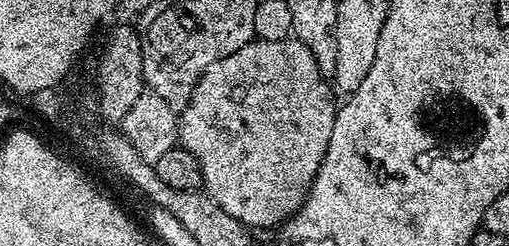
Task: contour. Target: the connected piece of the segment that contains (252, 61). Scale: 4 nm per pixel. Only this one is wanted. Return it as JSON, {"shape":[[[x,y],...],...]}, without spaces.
{"shape":[[[294,37],[278,41],[257,38],[242,49],[238,49],[238,53],[230,53],[230,57],[222,57],[222,61],[214,61],[214,65],[205,69],[202,77],[197,81],[190,101],[185,105],[184,110],[179,112],[176,124],[179,146],[188,150],[197,159],[202,187],[208,198],[249,229],[272,226],[275,228],[294,215],[300,208],[300,204],[304,202],[304,196],[312,188],[314,177],[326,157],[326,145],[330,145],[330,133],[334,129],[334,117],[338,106],[337,100],[332,100],[332,93],[334,94],[334,91],[329,80],[320,72],[318,65],[314,65],[314,57],[310,57],[310,49],[306,49],[306,45],[302,45]]]}

